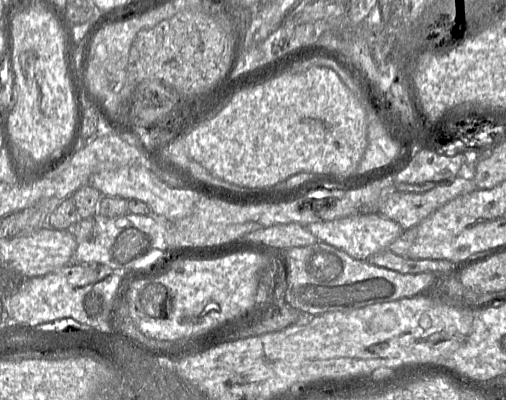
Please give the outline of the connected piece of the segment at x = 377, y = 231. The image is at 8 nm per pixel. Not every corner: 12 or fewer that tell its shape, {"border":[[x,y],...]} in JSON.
{"border":[[378,213],[316,222],[320,241],[367,261],[405,231]]}

